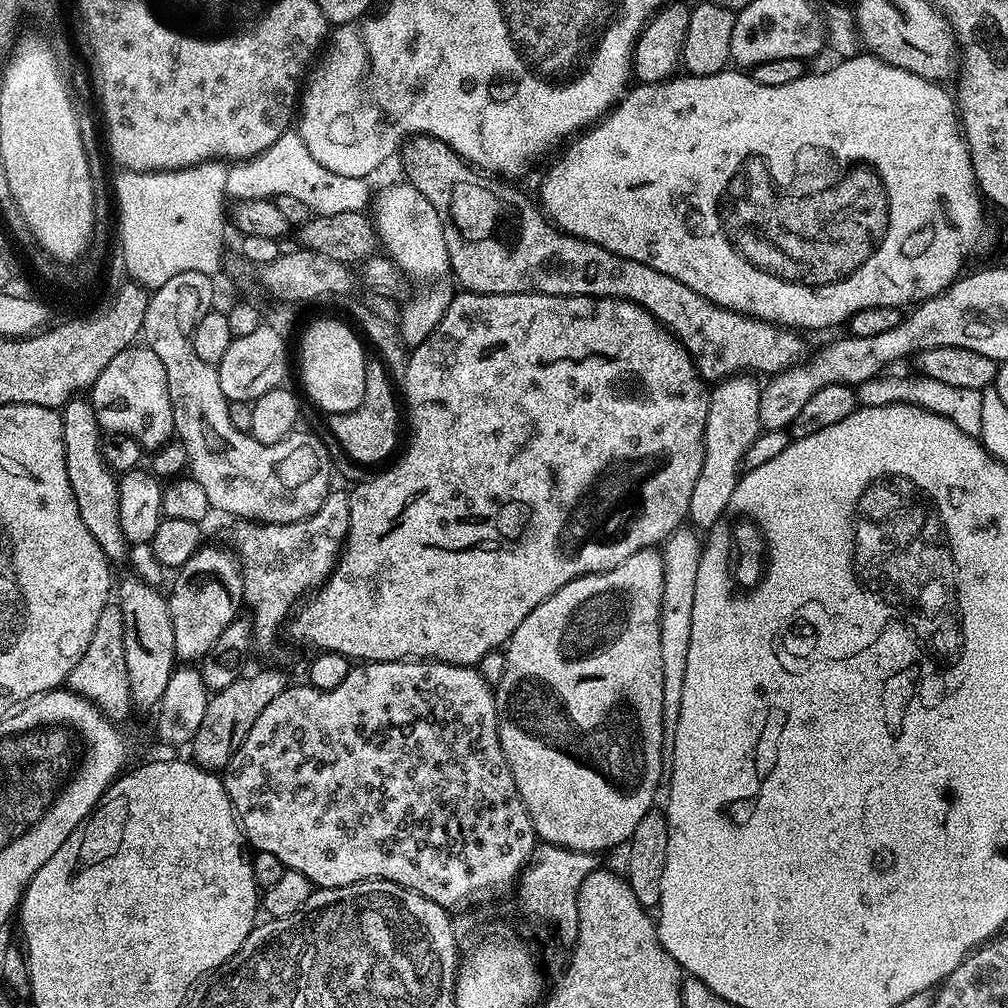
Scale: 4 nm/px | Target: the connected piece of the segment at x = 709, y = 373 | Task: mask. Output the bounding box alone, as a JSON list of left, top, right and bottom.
[414,142,804,382]

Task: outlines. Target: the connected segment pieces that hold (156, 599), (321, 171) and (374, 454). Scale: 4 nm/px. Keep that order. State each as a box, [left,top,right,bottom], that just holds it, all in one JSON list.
[[118,574,178,709],[224,130,374,216],[327,358,402,465]]

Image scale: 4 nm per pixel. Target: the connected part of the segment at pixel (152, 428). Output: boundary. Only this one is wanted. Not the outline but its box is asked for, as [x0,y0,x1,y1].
[90,346,173,450]

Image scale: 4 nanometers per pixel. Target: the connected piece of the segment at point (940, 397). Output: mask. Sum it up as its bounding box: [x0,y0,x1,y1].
[857,376,982,437]

